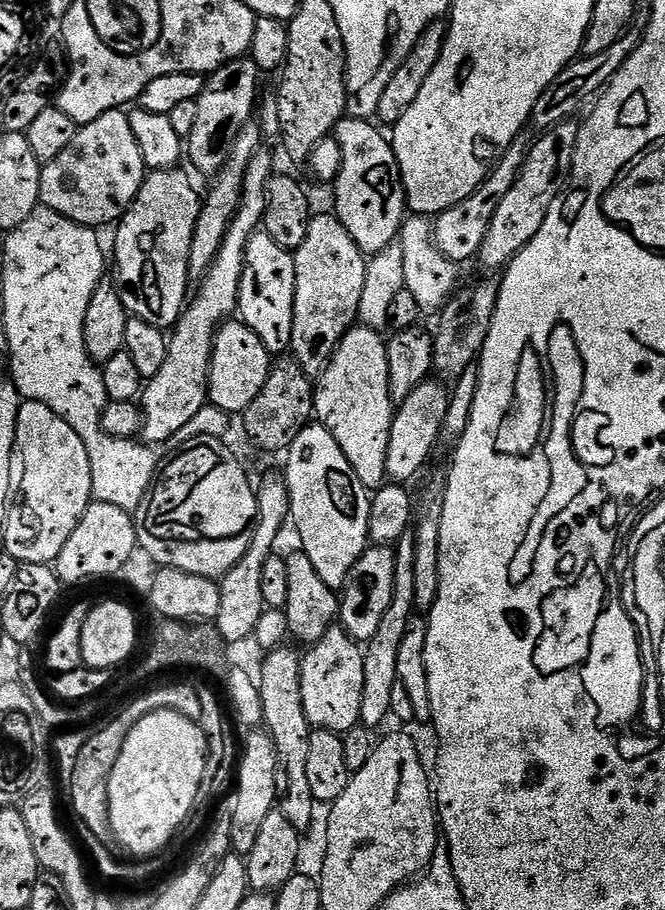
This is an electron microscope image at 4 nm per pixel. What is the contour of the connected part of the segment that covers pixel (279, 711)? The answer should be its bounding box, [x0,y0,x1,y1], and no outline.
[258,646,316,834]

